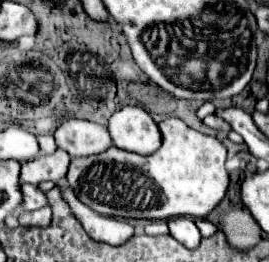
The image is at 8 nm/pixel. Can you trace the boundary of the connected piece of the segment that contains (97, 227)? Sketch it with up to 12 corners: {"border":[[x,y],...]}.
{"border":[[57,185],[91,239],[121,245],[135,233],[127,221],[81,205],[71,187]]}

